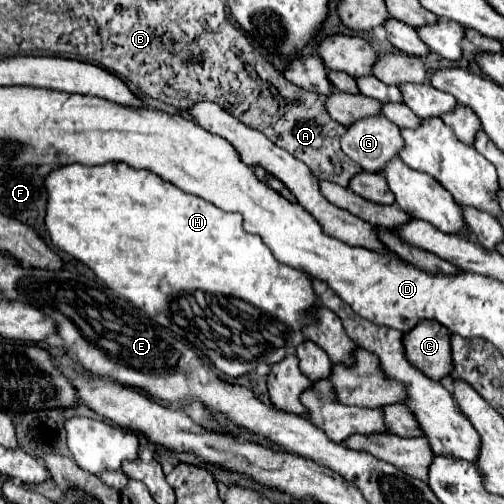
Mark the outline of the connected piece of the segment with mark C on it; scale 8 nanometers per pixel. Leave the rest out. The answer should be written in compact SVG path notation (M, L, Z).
M424 320L414 332L404 334L404 348L410 364L424 372L430 380L442 380L452 374L450 332L438 322Z

